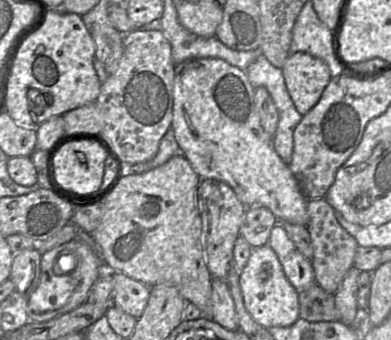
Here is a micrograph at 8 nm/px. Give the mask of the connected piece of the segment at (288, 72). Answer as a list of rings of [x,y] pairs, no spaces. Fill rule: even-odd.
[[[305,52],[291,53],[282,71],[289,95],[301,115],[318,103],[332,78],[323,60]]]

